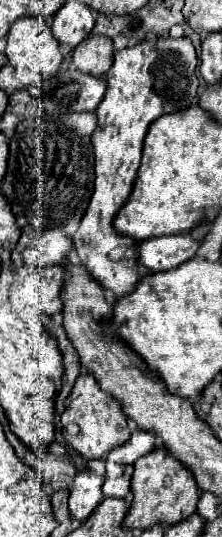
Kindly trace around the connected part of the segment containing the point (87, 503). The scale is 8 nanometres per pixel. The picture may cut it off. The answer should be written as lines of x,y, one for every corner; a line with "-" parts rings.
82,470
76,474
76,482
70,490
70,498
68,498
68,510
70,516
76,520
86,520
94,508
102,502
102,476
96,476
90,470

